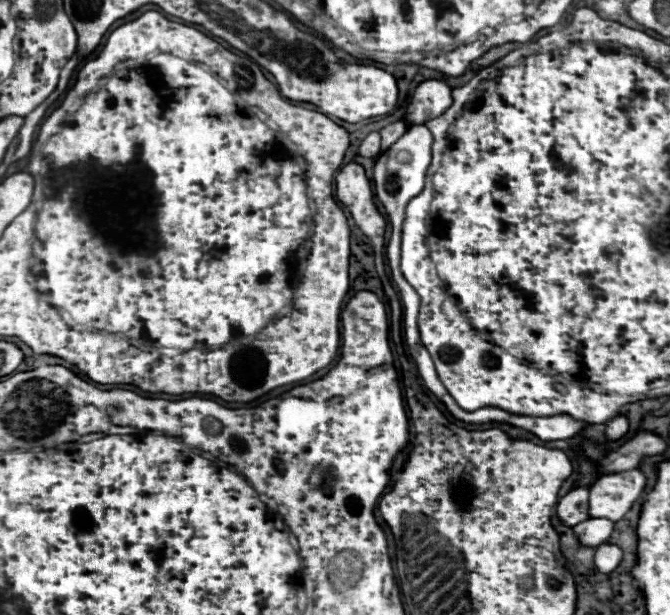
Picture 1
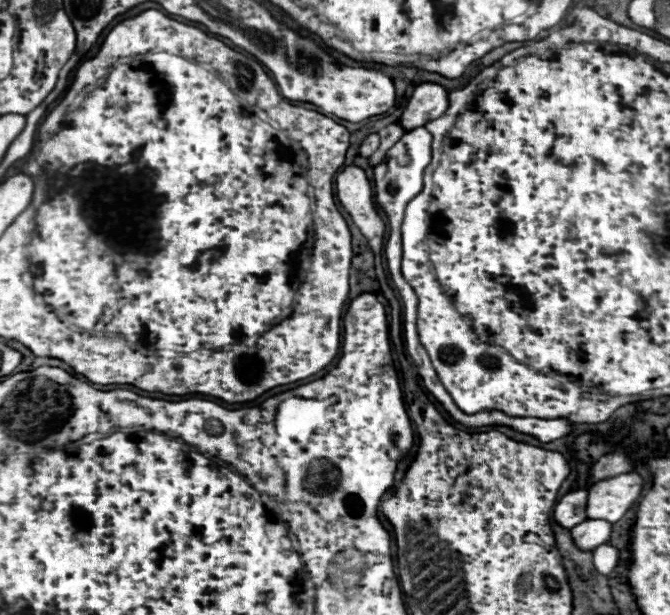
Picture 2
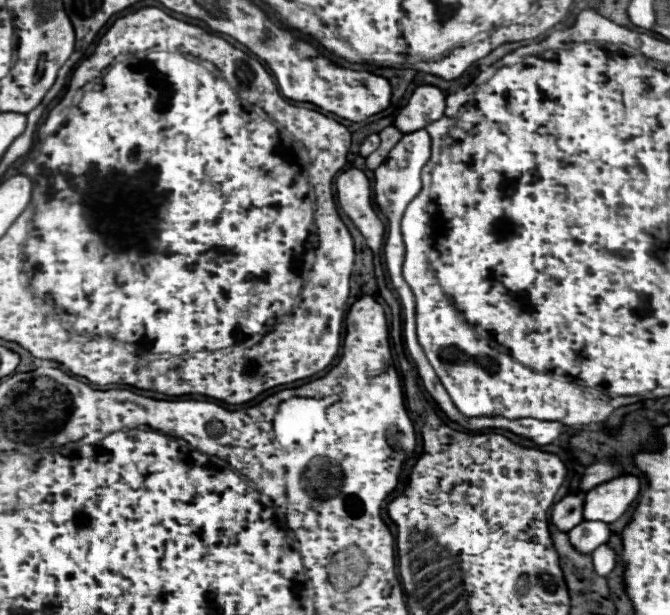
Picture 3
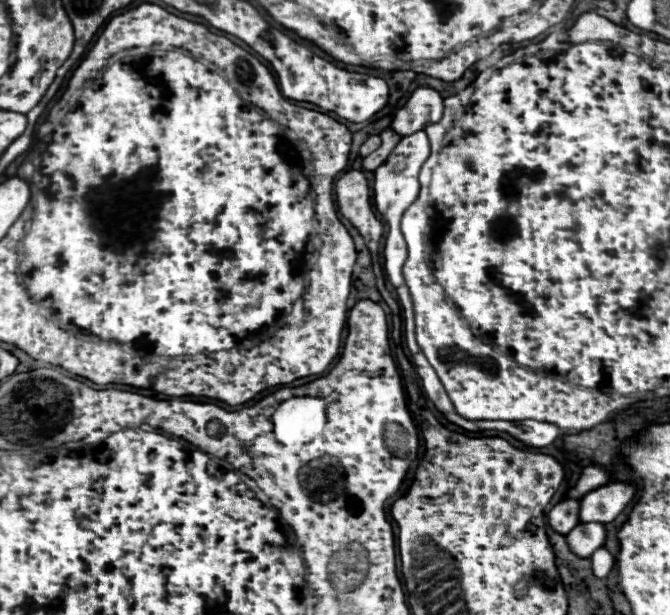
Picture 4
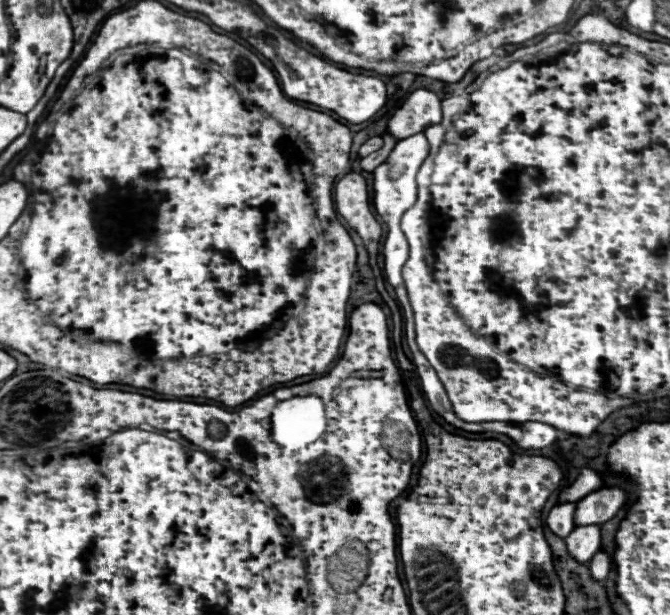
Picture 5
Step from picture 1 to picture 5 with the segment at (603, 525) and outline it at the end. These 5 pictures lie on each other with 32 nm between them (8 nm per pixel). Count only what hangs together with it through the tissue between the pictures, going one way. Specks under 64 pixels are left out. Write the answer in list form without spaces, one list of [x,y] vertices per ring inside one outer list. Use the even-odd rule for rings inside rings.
[[[592,524],[592,526],[578,526],[574,528],[568,538],[566,538],[566,546],[568,552],[578,558],[580,562],[590,560],[596,550],[600,548],[602,542],[602,534],[600,534],[600,524]]]

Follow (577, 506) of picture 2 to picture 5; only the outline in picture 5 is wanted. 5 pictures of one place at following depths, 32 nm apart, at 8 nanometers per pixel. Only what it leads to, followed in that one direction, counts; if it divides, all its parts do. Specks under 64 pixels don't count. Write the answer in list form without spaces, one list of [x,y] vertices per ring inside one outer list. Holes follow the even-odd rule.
[[[556,504],[546,518],[546,524],[550,530],[554,530],[554,534],[566,538],[572,530],[574,530],[574,512],[576,512],[576,504]]]

